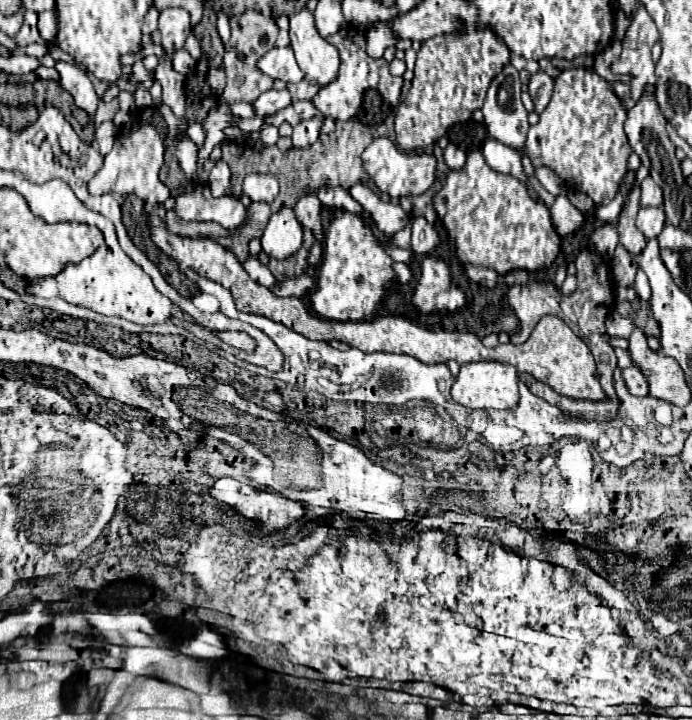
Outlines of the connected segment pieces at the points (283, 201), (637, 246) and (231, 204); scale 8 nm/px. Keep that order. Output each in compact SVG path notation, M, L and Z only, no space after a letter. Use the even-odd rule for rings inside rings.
M350 119L348 123L336 121L336 125L338 127L334 133L320 135L318 141L306 149L292 147L288 151L280 151L276 145L268 147L268 149L276 149L276 175L280 191L272 203L266 203L266 205L252 203L248 207L248 221L250 221L250 235L252 237L258 237L258 239L262 237L270 215L277 212L277 209L280 211L284 205L294 207L300 197L304 197L308 193L318 193L320 187L340 186L348 191L354 183L362 183L362 185L372 189L382 201L388 201L388 197L380 193L374 183L366 177L366 173L362 173L360 155L362 155L362 149L374 139L372 131L375 131L373 128L375 126L360 123L358 119Z
M636 185L624 207L622 207L622 213L620 213L620 219L618 219L618 233L620 233L620 245L624 245L630 255L638 255L644 247L646 247L646 237L642 237L642 233L636 229L634 221L636 221L636 213L640 209L640 187Z
M196 185L188 195L176 199L176 213L184 221L214 221L228 231L236 231L246 219L246 207L234 197L214 197L208 185Z

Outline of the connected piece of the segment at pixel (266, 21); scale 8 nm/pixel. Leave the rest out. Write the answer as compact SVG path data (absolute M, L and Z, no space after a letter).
M248 9L246 13L232 17L230 19L230 27L232 27L232 37L230 41L224 45L226 53L224 53L224 71L226 71L226 89L222 93L222 101L226 105L244 101L244 103L252 103L258 99L258 95L262 95L264 91L272 89L272 79L266 77L264 73L258 73L258 69L254 69L258 57L262 57L262 53L270 51L276 43L278 37L278 27L276 21L270 17L264 17L258 11Z

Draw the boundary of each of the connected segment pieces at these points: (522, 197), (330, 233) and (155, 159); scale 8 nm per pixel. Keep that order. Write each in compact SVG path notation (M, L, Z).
M470 151L466 157L466 165L458 171L448 173L440 191L434 195L434 209L444 223L450 239L454 241L454 257L464 265L470 263L478 267L488 267L500 275L514 269L538 271L550 267L560 251L560 235L552 225L550 209L544 203L532 199L528 187L522 181L490 169L480 151Z
M336 211L324 239L324 257L316 277L316 289L308 295L310 307L322 319L332 321L362 321L370 319L376 305L386 293L386 285L394 281L392 259L376 243L370 229L362 225L362 219L348 211Z
M142 125L140 129L118 135L114 149L106 155L104 167L98 171L98 175L88 183L88 191L92 195L104 195L104 193L118 193L118 195L136 195L140 197L146 207L154 207L156 203L164 203L170 197L168 187L158 179L160 167L164 165L164 141L160 139L158 131L152 125Z

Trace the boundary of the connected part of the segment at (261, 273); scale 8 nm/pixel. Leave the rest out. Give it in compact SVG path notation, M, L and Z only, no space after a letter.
M248 257L248 261L244 263L244 269L248 271L248 275L250 275L254 281L258 281L260 285L264 285L264 287L268 287L268 289L272 289L272 287L278 285L278 281L276 281L276 277L270 273L270 269L264 267L256 257Z

